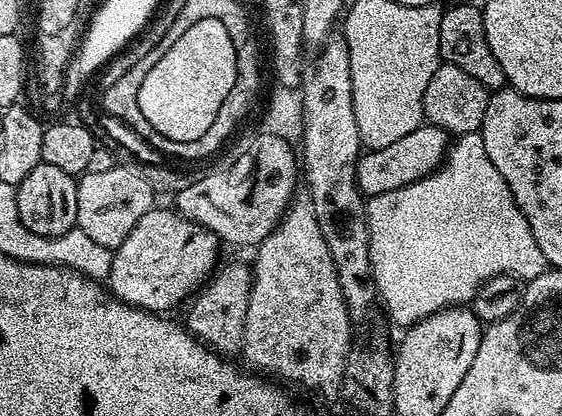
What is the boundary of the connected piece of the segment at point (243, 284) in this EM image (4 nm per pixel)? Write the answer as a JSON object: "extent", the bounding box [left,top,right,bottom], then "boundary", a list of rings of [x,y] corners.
{"extent":[184,261,254,355],"boundary":[[[234,261],[231,265],[224,265],[217,270],[218,275],[216,273],[211,276],[189,302],[190,310],[186,313],[184,324],[203,345],[209,345],[215,353],[234,355],[242,348],[244,323],[248,319],[248,299],[254,275],[249,264],[241,265],[240,262]]]}

